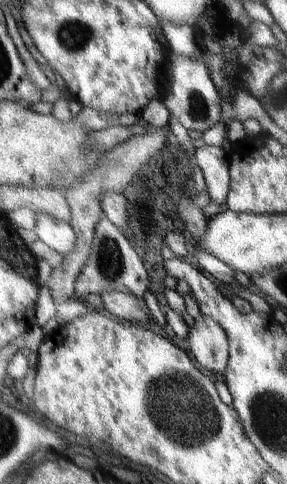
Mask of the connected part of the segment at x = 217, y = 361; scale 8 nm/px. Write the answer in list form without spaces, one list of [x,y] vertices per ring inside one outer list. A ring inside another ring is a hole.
[[[201,315],[189,327],[190,351],[201,366],[219,376],[226,370],[229,359],[229,344],[224,330],[210,316]]]

